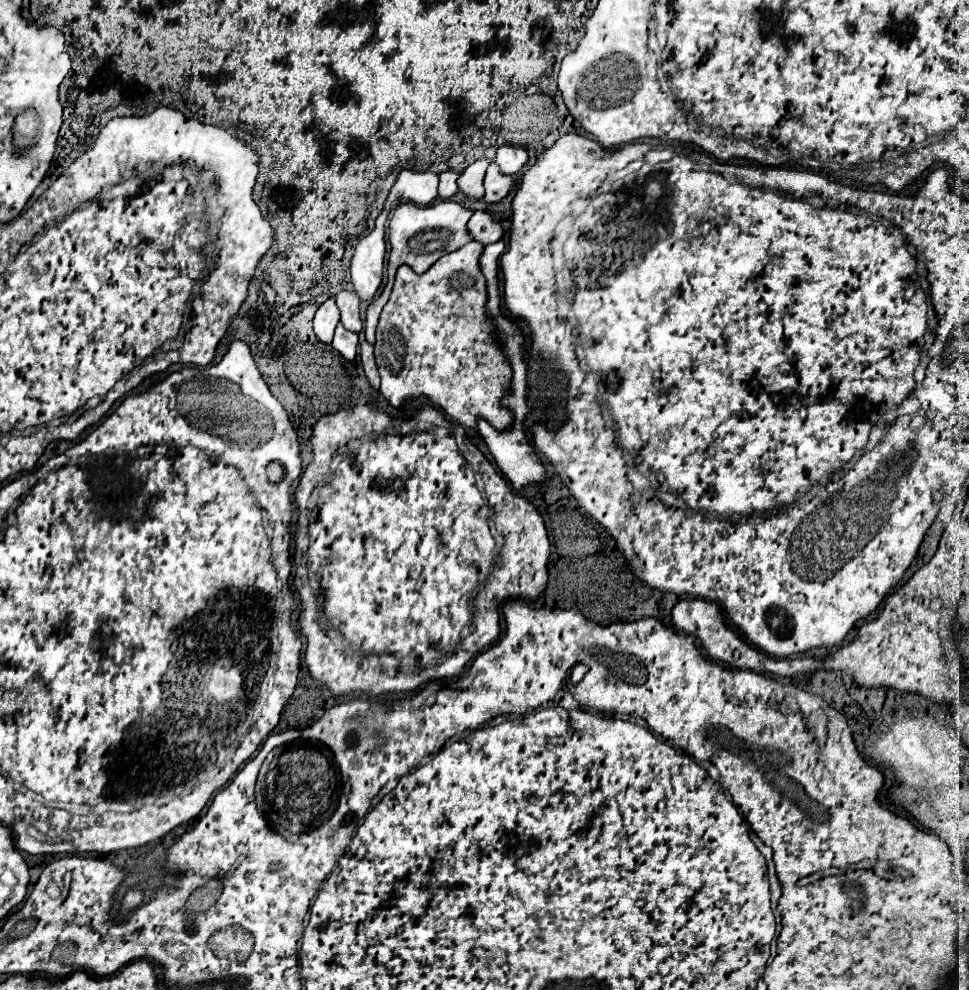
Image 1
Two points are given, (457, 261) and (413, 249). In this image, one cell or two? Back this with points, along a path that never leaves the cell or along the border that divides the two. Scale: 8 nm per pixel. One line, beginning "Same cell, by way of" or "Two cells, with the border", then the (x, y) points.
Two cells, with the border (397, 272), (400, 266), (408, 265), (417, 273), (424, 274), (438, 260), (441, 260), (442, 256), (450, 255), (452, 252), (462, 249), (473, 239)

